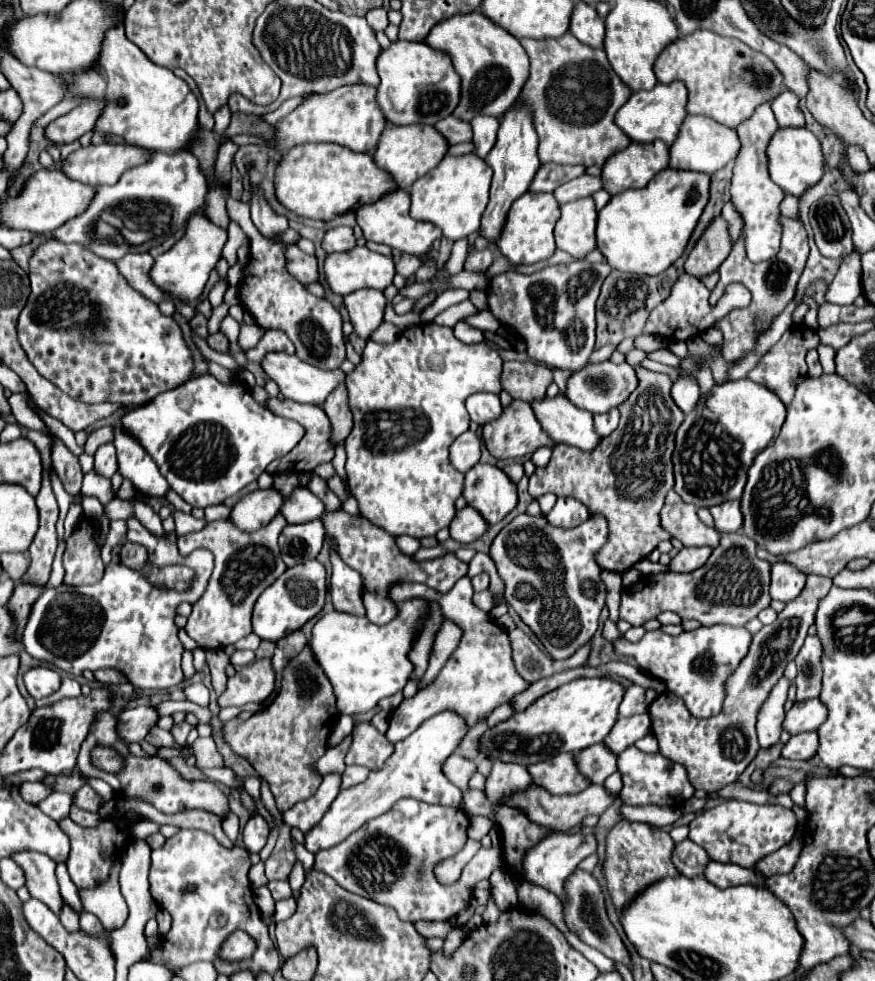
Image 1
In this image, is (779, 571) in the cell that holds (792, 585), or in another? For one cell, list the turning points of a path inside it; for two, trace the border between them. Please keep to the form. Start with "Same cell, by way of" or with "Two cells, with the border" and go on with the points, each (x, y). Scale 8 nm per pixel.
Same cell, by way of (788, 577)

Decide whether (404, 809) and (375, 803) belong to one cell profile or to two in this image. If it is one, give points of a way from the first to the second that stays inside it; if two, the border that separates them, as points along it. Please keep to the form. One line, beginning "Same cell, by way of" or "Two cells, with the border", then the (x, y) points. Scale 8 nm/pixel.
Two cells, with the border (315, 855), (321, 850), (334, 848), (353, 832), (362, 828), (367, 822), (391, 810), (395, 802), (403, 798), (414, 798), (430, 805), (461, 808)

